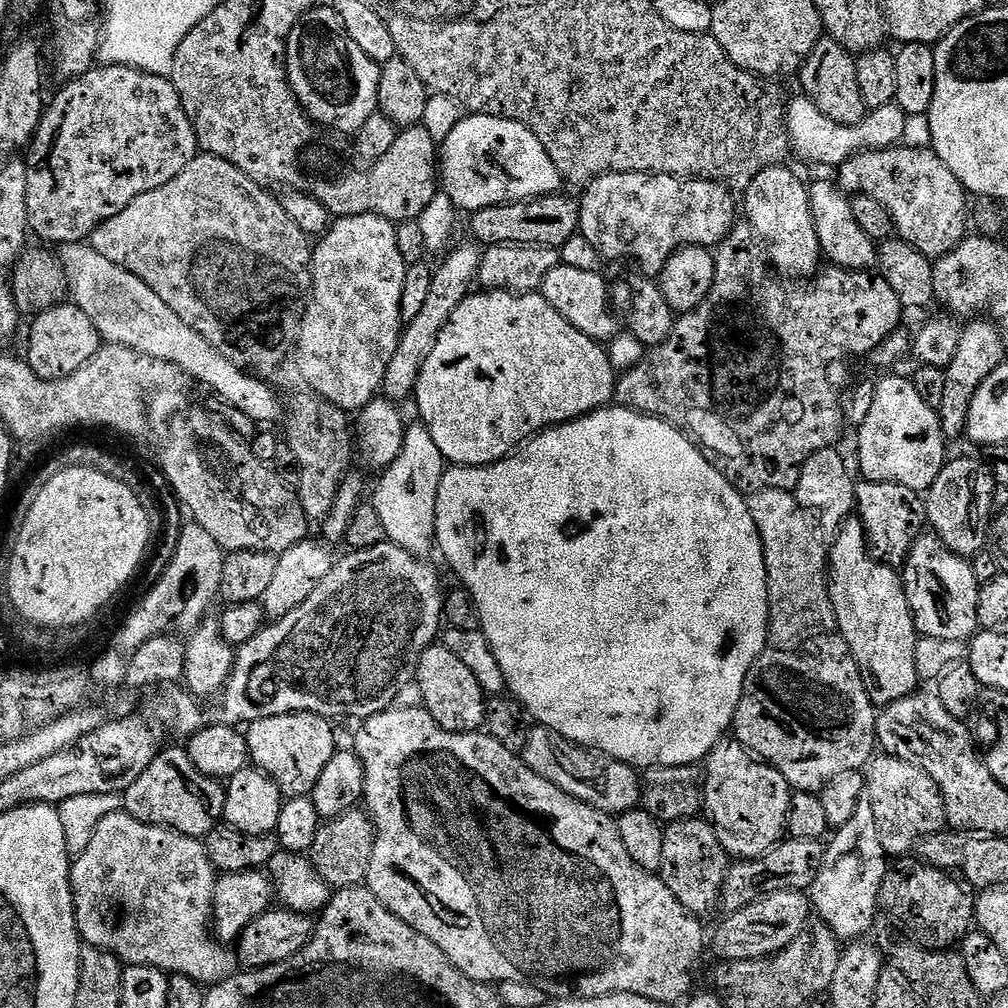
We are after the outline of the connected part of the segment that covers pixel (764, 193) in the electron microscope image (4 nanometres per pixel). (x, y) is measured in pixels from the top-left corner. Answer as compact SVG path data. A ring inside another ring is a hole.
M788 166L767 168L752 179L750 186L743 189L742 192L742 216L766 245L768 259L773 269L775 269L781 277L800 278L796 276L804 276L803 278L812 278L817 275L818 269L822 264L822 253L819 246L818 234L815 232L814 218L811 217L809 185L805 182L803 184L803 182L788 169Z

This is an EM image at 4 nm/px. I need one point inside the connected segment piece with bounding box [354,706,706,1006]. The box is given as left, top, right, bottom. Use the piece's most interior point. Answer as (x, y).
(514, 880)

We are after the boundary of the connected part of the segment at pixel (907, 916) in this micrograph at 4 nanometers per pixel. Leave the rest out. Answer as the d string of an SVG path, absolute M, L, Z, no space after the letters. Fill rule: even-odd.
M901 859L889 867L888 874L879 887L879 911L883 915L885 913L921 948L947 951L957 945L975 923L975 895L968 894L967 887L954 879L953 875L923 861Z

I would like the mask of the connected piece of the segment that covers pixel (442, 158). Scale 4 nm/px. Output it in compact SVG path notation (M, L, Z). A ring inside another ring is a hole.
M479 114L465 115L442 143L438 152L438 176L442 181L442 192L451 198L457 209L465 208L468 214L499 204L517 204L520 200L551 196L559 193L562 187L560 172L554 162L550 162L550 154L546 154L542 142L538 142L527 126L501 116Z

